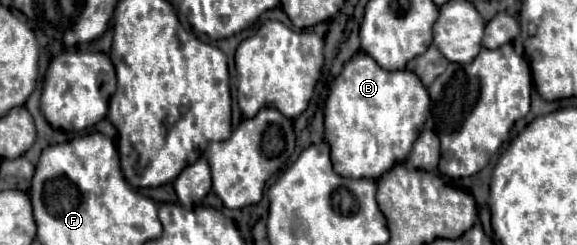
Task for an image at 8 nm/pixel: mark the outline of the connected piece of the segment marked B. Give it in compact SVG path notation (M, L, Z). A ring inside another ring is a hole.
M367 53L351 57L343 71L333 81L329 97L325 101L325 141L331 147L331 161L339 175L351 179L379 179L395 163L407 159L413 141L417 139L429 111L429 95L419 77L411 71L387 71L381 69Z

